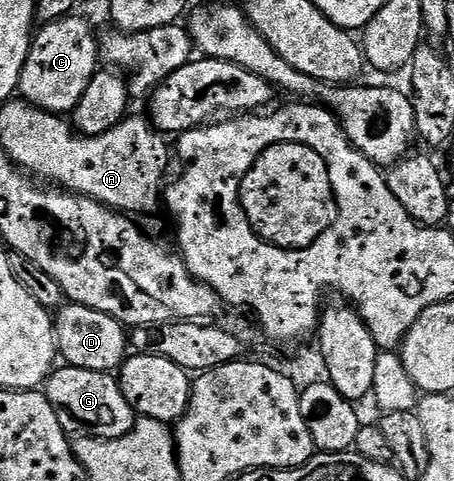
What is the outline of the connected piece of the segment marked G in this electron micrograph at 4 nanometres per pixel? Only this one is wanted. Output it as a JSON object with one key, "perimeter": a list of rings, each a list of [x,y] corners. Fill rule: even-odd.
{"perimeter":[[[69,366],[55,367],[44,385],[48,402],[60,418],[60,426],[71,437],[88,436],[92,440],[124,438],[133,430],[136,413],[124,394],[119,377],[109,372],[84,370]]]}

